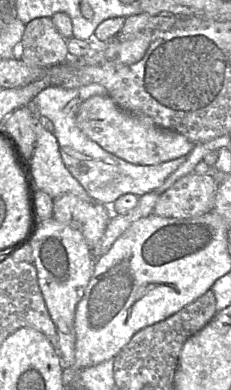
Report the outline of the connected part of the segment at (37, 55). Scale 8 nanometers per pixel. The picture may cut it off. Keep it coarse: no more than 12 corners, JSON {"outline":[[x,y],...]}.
{"outline":[[51,17],[26,24],[19,56],[36,66],[69,60]]}

